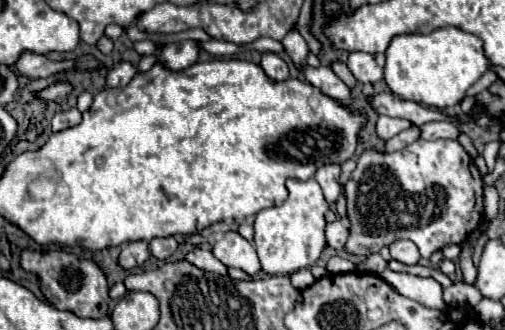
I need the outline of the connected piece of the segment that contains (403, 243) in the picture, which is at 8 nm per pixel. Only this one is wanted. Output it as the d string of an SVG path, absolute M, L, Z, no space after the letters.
M395 240L391 246L391 256L403 264L417 264L421 254L417 250L417 246L411 240Z

